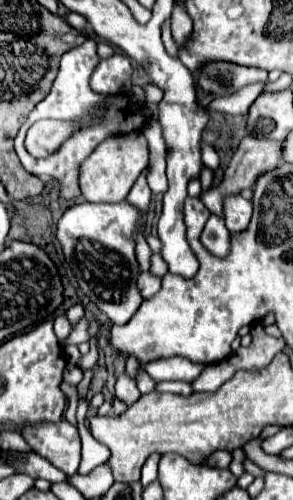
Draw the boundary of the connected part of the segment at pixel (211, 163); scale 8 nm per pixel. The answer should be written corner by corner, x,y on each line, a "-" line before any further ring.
202,143
202,159
204,159
204,165
206,165
210,171
216,171
216,169
220,167
220,157
218,157
218,153
216,153
210,145
206,145
206,143

